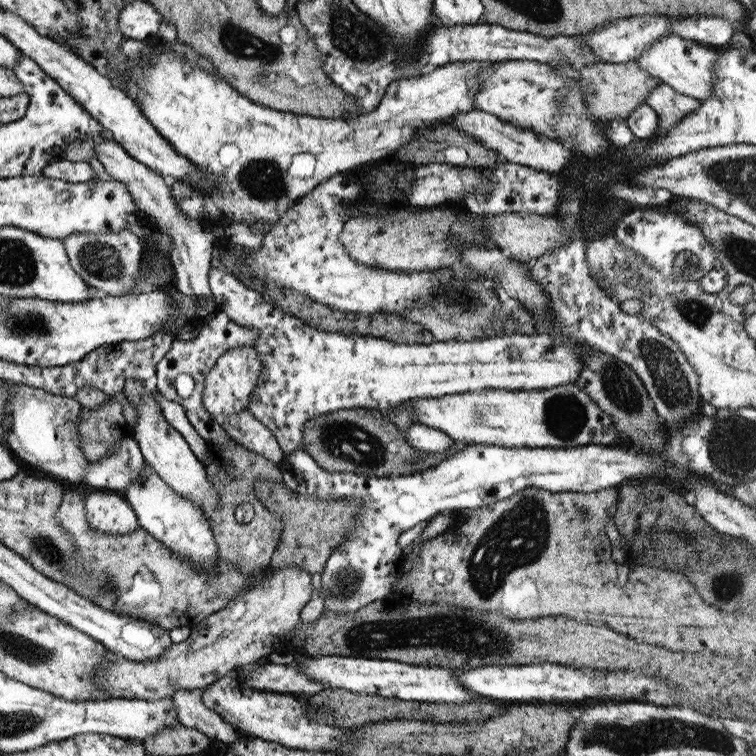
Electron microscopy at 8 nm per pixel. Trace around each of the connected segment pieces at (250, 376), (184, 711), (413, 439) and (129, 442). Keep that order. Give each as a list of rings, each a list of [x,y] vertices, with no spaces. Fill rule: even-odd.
[[[252,346],[231,348],[218,357],[212,370],[205,378],[202,402],[204,408],[226,429],[228,435],[248,450],[264,455],[278,465],[285,453],[276,437],[264,426],[249,409],[250,396],[260,378],[263,369],[257,350]]]
[[[203,689],[178,690],[173,693],[174,708],[180,723],[204,733],[210,739],[224,743],[236,743],[241,736],[230,723],[203,703]]]
[[[419,422],[407,430],[406,440],[417,451],[441,452],[442,454],[447,454],[451,446],[455,444],[455,440],[449,434]]]
[[[132,437],[115,444],[115,451],[87,466],[82,482],[99,490],[123,492],[145,471],[145,458]]]

